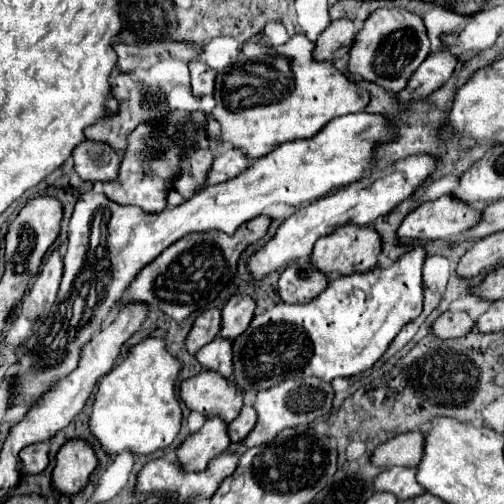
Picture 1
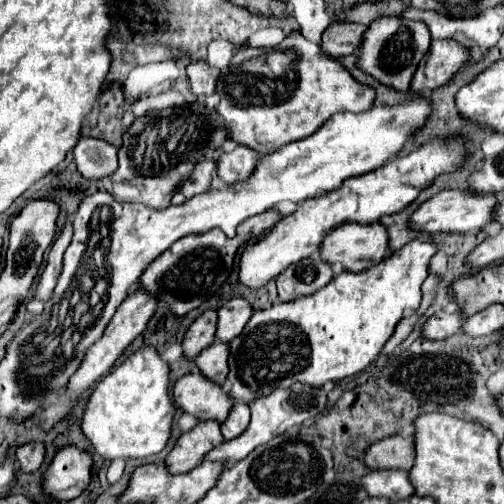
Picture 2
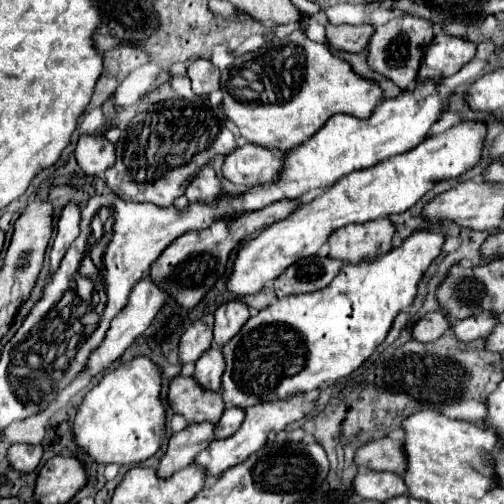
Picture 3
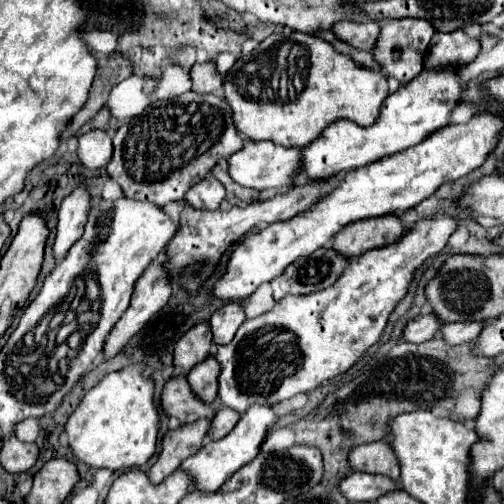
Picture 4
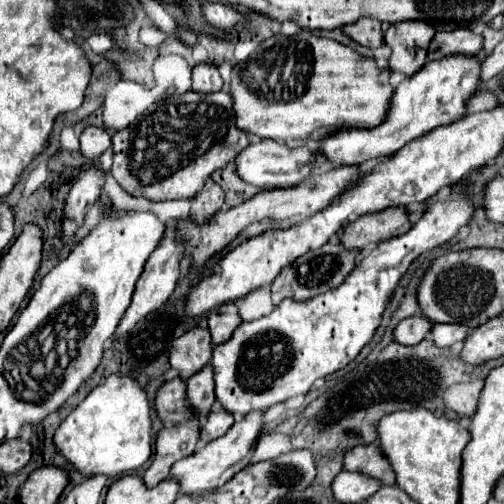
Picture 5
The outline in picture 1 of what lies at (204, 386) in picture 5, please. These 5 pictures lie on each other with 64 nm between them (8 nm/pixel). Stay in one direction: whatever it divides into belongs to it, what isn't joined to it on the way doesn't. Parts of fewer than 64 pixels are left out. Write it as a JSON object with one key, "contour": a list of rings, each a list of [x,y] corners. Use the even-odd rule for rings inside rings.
{"contour":[[[218,336],[200,348],[196,358],[204,368],[220,372],[224,378],[232,376],[232,340],[222,340]]]}

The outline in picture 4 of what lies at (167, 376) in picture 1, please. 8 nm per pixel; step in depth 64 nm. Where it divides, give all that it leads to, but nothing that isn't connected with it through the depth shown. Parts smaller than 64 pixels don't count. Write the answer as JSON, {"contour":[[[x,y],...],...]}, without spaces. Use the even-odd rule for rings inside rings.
{"contour":[[[130,364],[104,376],[86,392],[80,406],[68,418],[66,434],[70,450],[92,468],[132,468],[146,464],[156,452],[160,426],[158,406],[154,406],[154,380],[144,374],[146,364]]]}

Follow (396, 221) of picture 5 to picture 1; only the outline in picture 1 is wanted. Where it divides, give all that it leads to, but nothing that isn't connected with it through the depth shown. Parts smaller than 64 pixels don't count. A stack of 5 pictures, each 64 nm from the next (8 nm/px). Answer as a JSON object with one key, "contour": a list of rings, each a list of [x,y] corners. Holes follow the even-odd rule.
{"contour":[[[348,224],[348,228],[338,228],[336,232],[332,232],[332,236],[324,236],[316,242],[316,248],[312,250],[310,262],[320,268],[320,272],[324,272],[328,278],[336,276],[350,276],[356,272],[368,272],[376,266],[376,258],[382,252],[380,248],[380,236],[372,226],[352,226]]]}

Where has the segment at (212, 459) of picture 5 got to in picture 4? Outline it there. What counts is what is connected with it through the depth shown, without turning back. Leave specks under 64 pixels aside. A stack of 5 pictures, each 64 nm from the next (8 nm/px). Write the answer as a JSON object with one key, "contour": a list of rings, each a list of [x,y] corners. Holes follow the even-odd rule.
{"contour":[[[254,404],[252,408],[248,408],[240,422],[236,424],[236,428],[220,438],[220,440],[210,440],[198,454],[190,456],[188,460],[182,462],[182,470],[186,470],[188,474],[194,476],[196,480],[196,490],[206,490],[206,492],[216,492],[220,488],[220,484],[224,484],[238,468],[242,468],[242,464],[248,464],[258,452],[262,442],[266,440],[268,430],[272,428],[272,424],[276,424],[280,420],[280,416],[274,412],[272,406],[260,406]]]}

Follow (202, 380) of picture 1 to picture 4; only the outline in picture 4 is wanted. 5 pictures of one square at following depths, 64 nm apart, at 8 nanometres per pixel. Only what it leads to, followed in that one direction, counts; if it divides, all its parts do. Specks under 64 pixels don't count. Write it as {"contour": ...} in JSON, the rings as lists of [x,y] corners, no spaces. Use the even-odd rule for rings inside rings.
{"contour":[[[172,376],[162,392],[162,408],[168,416],[176,416],[182,424],[200,418],[212,420],[218,412],[216,404],[204,404],[190,388],[186,376]]]}

